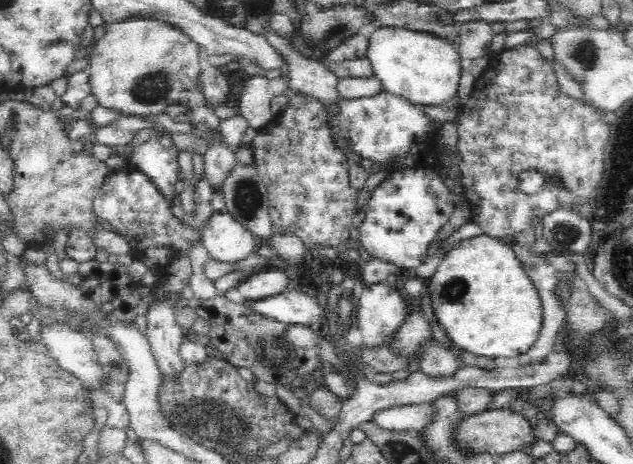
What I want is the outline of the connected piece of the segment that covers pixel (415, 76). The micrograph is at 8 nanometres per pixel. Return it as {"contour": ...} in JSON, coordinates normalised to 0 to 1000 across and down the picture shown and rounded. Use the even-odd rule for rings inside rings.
{"contour":[[[602,54],[583,73],[577,123],[586,136],[592,166],[607,185],[608,198],[640,213],[652,226],[697,226],[722,203],[727,149],[733,138],[714,95],[671,67],[649,65],[646,58]]]}

